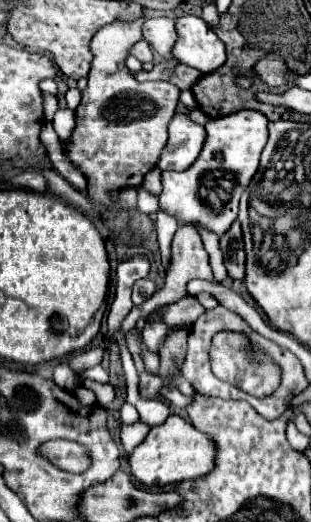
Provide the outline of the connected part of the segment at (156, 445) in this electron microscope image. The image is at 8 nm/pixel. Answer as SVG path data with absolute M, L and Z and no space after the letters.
M170 413L162 425L150 429L148 437L130 453L132 475L144 485L176 485L186 479L198 479L214 469L216 443L192 423Z

